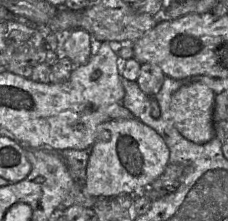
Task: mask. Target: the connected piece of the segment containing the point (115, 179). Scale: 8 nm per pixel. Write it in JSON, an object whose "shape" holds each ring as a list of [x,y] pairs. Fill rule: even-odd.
{"shape":[[[137,118],[108,120],[103,129],[110,132],[110,139],[92,146],[86,178],[81,183],[84,193],[95,198],[116,197],[138,195],[150,188],[170,163],[170,151],[163,138]]]}

